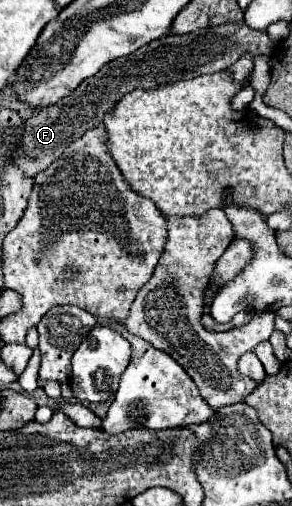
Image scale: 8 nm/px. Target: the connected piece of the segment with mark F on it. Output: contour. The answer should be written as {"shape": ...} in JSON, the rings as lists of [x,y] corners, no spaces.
{"shape":[[[225,24],[225,26],[211,26],[205,30],[197,30],[191,34],[175,36],[169,34],[161,40],[155,40],[137,52],[133,52],[127,58],[117,58],[105,64],[95,76],[83,80],[77,90],[71,92],[71,96],[61,98],[55,106],[43,108],[35,112],[25,128],[17,150],[17,164],[23,176],[37,176],[43,172],[51,162],[55,162],[63,150],[75,142],[79,136],[83,136],[89,128],[95,128],[103,122],[103,116],[107,110],[115,106],[115,102],[129,94],[135,88],[157,88],[163,84],[173,84],[183,78],[195,78],[201,74],[213,74],[229,68],[239,60],[239,56],[259,56],[259,54],[271,54],[273,52],[273,40],[267,36],[267,32],[255,32],[253,28],[247,28],[247,24]]]}

